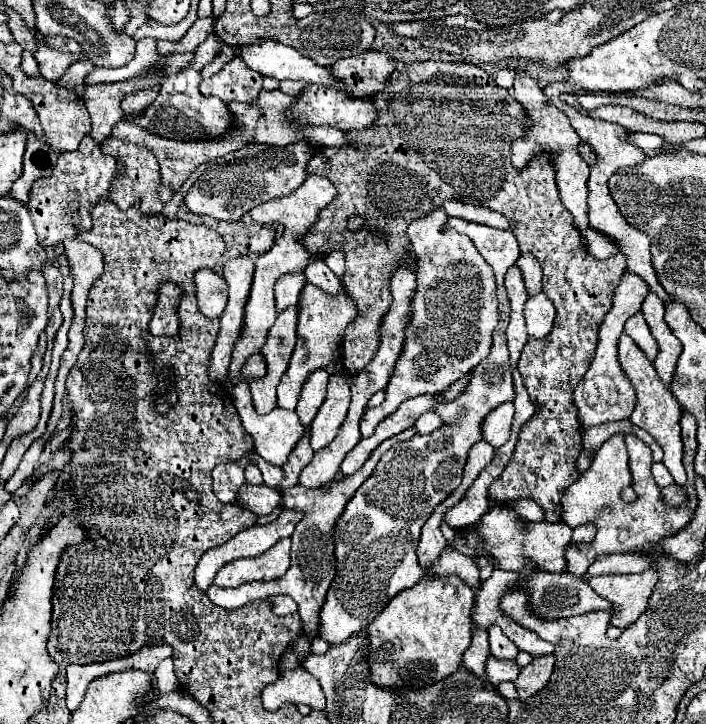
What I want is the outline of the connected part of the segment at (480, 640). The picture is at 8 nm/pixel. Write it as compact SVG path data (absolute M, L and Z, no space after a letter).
M473 628L473 640L471 646L467 648L465 656L463 656L463 666L467 670L471 670L473 674L477 674L479 678L485 680L487 688L495 688L487 678L485 678L485 662L489 656L489 642L487 642L487 630L485 628Z

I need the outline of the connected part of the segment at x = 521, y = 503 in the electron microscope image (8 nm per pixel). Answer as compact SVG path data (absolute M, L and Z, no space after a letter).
M517 500L517 502L511 504L511 508L513 508L519 516L523 516L523 518L527 518L527 520L531 520L531 522L541 522L541 520L545 520L543 510L539 508L537 502L531 502L531 500Z

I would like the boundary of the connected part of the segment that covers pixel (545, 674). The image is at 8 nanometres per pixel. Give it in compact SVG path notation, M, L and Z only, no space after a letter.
M547 654L547 656L535 658L529 666L525 666L515 680L515 688L519 692L519 696L529 698L529 696L537 694L549 682L553 664L555 664L555 656Z

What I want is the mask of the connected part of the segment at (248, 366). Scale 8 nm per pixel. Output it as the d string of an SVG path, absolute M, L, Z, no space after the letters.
M257 352L257 354L249 356L247 362L243 364L243 368L241 368L241 378L243 378L245 382L251 382L251 380L257 380L257 378L263 378L265 372L267 372L267 366L265 366L265 362L263 362L263 356Z

